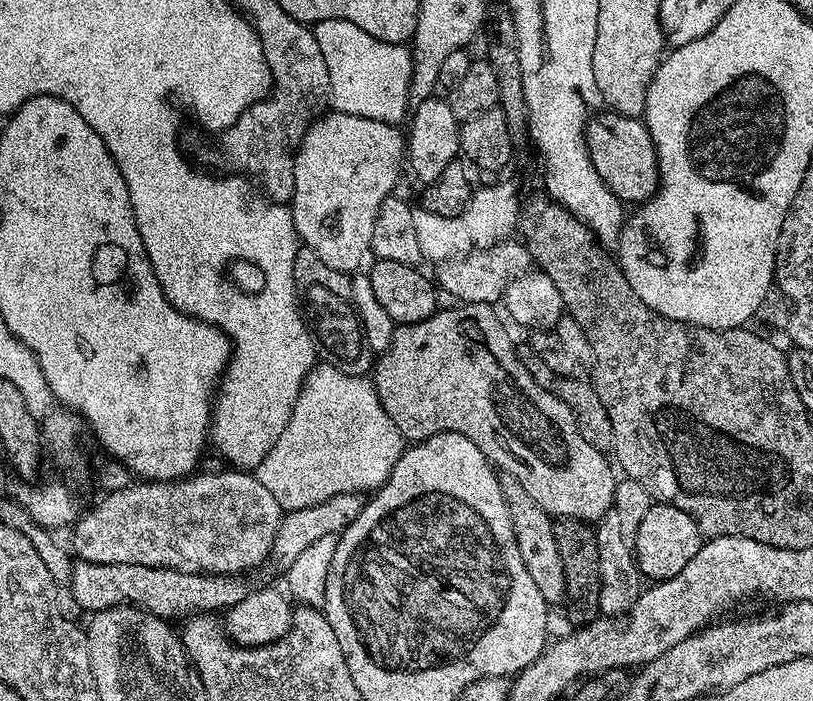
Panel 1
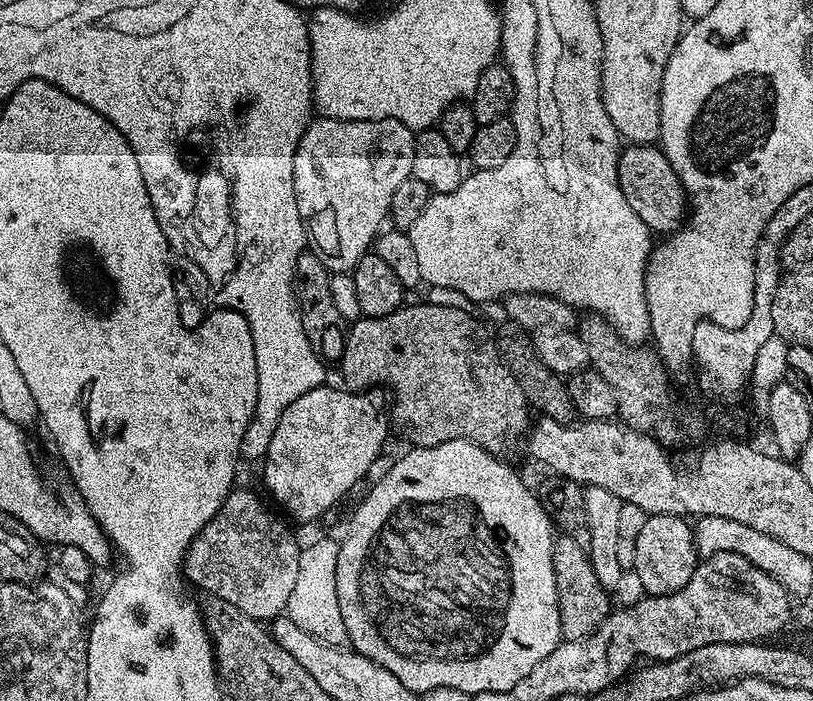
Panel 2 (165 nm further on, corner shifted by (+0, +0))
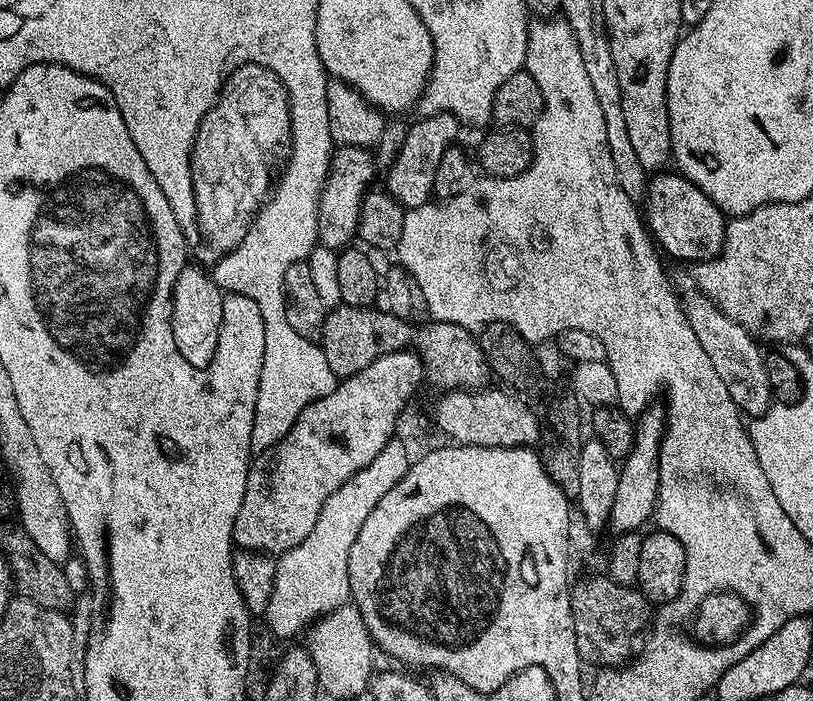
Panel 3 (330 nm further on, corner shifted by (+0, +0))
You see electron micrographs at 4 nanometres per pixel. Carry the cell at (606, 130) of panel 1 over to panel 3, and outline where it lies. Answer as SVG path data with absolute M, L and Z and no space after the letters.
M661 170L648 181L648 190L642 201L643 207L648 207L646 227L665 257L673 256L676 260L687 262L712 260L724 248L725 213L679 171L668 171Z

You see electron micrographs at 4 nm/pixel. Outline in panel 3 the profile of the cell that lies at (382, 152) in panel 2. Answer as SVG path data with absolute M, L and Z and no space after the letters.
M337 147L328 167L328 177L318 206L318 240L325 248L343 249L353 243L360 204L376 176L376 160L367 147Z

